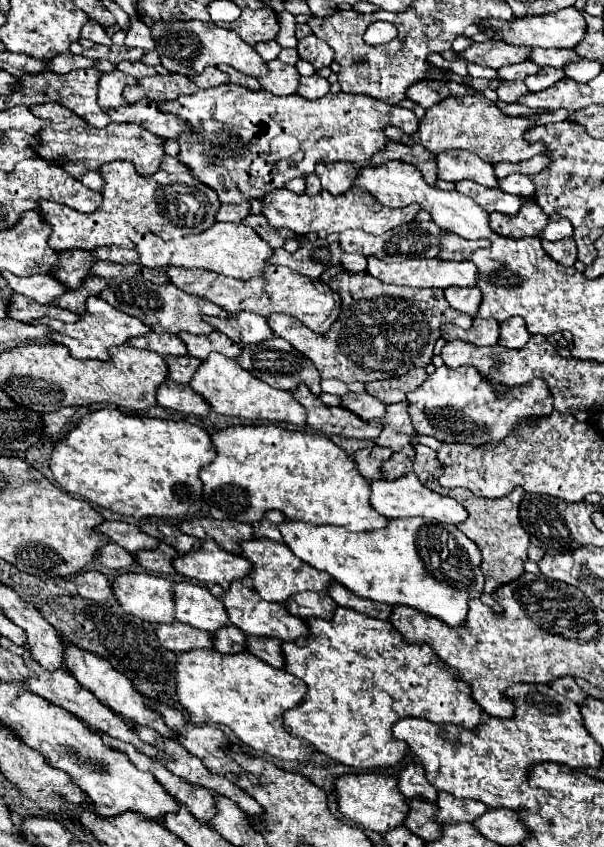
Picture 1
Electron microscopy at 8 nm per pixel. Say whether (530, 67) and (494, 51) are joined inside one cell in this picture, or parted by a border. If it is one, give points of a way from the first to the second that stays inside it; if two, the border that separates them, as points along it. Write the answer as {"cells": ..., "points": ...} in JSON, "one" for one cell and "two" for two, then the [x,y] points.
{"cells":"two","points":[[497,69],[501,68],[502,66],[519,64],[530,59]]}

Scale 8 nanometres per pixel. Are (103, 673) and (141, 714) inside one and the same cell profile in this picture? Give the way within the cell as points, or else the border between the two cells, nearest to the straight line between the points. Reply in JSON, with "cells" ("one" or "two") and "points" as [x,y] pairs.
{"cells":"one","points":[[124,692]]}

